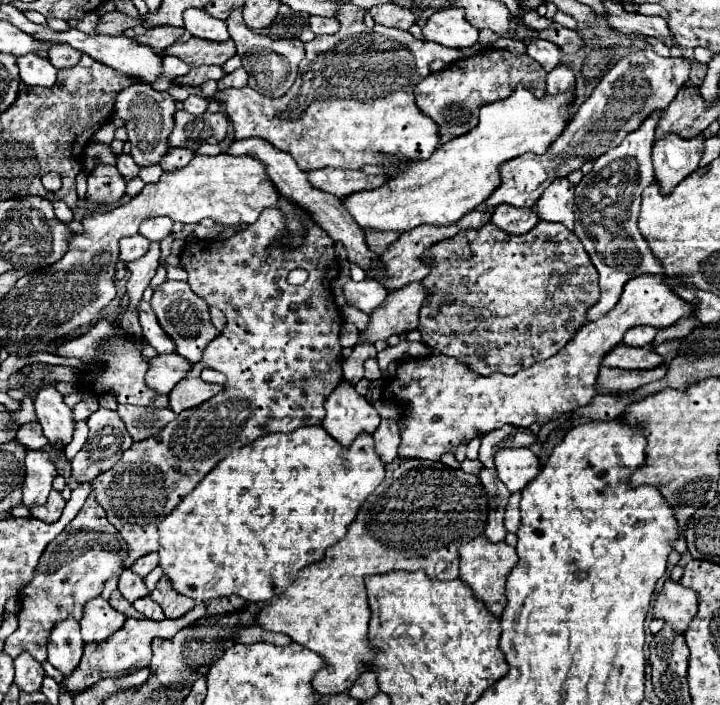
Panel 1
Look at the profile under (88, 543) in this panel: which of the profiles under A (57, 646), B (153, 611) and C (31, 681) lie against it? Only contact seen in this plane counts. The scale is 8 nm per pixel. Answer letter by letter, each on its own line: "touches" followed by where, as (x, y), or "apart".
A: touches (52, 630)
B: apart
C: touches (30, 655)

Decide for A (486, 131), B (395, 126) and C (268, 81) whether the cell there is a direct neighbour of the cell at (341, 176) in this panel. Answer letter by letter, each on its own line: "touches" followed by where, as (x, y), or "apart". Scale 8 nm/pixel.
A: touches (365, 189)
B: touches (333, 167)
C: apart

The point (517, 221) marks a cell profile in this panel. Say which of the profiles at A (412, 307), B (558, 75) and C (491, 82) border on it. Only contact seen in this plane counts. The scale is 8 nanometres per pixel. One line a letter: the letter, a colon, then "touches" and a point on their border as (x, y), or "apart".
A: apart
B: apart
C: apart

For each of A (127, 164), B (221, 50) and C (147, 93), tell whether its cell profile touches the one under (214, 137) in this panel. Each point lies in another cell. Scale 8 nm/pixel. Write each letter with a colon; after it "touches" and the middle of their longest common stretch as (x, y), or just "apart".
A: apart
B: apart
C: touches (171, 129)

